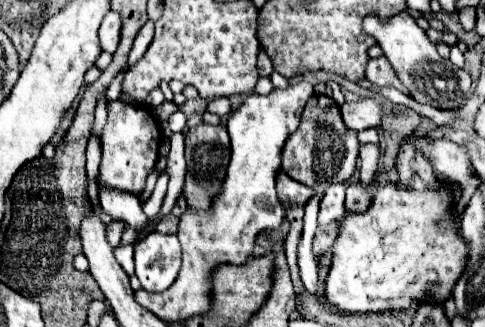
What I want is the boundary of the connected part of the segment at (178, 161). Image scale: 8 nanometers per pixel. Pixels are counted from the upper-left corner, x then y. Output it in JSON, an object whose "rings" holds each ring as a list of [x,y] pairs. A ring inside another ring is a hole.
{"rings":[[[172,134],[170,138],[172,148],[168,154],[168,164],[166,164],[166,172],[170,176],[168,182],[168,194],[164,198],[164,206],[162,206],[162,214],[168,214],[176,202],[176,198],[182,192],[184,186],[184,174],[186,174],[186,160],[184,160],[184,136],[182,134]]]}

